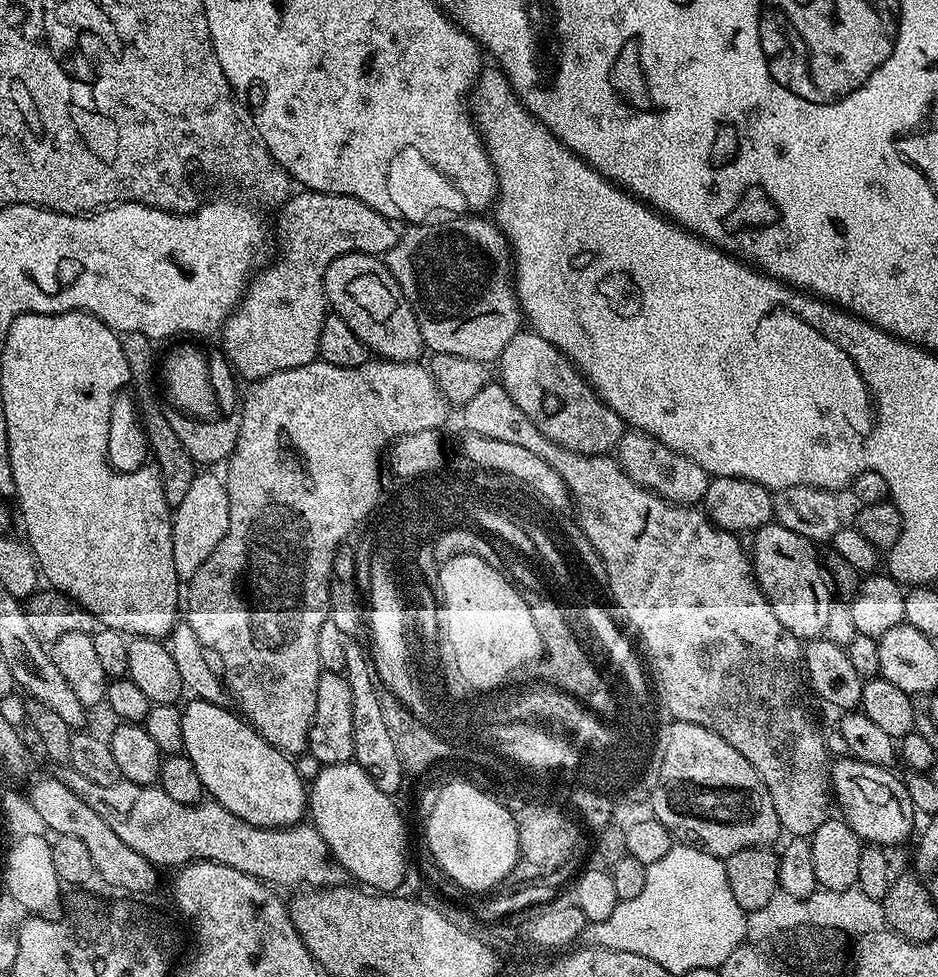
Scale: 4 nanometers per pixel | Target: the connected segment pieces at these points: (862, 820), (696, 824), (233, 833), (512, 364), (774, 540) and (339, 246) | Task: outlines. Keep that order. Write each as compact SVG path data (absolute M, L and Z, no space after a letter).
M839 757L830 766L830 783L841 817L861 838L872 846L891 848L902 843L912 832L916 811L910 802L903 779L891 769L864 763L855 757Z
M681 720L672 723L659 782L654 814L679 843L700 848L711 856L727 858L738 850L775 845L775 840L782 836L778 810L774 810L768 787L762 782L762 778L758 778L758 770L754 770L754 766L750 766L750 762L746 762L746 758L742 758L742 754L738 754L738 750L734 750L730 742L725 742L718 738L718 734L702 726Z
M70 766L65 767L63 772L64 784L74 790L74 794L78 794L78 798L82 798L82 802L86 802L90 810L99 814L102 822L106 822L106 826L110 826L110 830L114 830L114 834L118 834L118 838L122 838L122 842L130 846L130 850L138 850L142 858L161 869L176 870L197 860L213 860L215 864L225 864L234 870L250 874L255 880L262 880L269 886L285 884L288 888L296 888L295 890L319 890L335 888L341 883L340 863L332 857L332 851L326 846L322 834L318 834L311 823L292 824L289 828L255 828L242 822L238 814L230 814L230 810L215 802L183 804L174 802L174 798L168 797L158 786L135 784L123 778L114 786L98 786L98 782L82 778L82 774L78 774Z
M521 330L506 342L498 361L498 383L514 398L518 410L561 448L583 456L615 453L626 430L624 419L592 389L583 372L537 332Z
M775 522L757 528L754 539L752 548L750 544L752 573L756 575L758 586L770 602L774 614L778 614L778 622L782 622L787 632L799 636L801 641L823 637L834 593L822 571L818 552L816 556L817 545L802 538L802 534L794 534L794 530L786 530L786 526Z
M300 190L288 197L278 215L281 256L269 268L261 267L253 275L244 299L233 310L232 317L224 323L222 329L224 352L229 362L236 367L237 374L247 382L261 380L282 370L306 366L311 360L317 359L319 335L326 317L324 275L330 262L351 252L383 257L394 247L398 235L397 225L393 221L387 220L378 214L378 210L366 206L366 202L353 196Z

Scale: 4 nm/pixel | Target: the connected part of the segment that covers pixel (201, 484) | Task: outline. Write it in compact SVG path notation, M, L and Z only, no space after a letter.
M204 470L197 473L190 484L189 493L173 511L171 545L174 553L175 574L182 582L192 580L202 563L214 552L229 529L229 494L227 483Z

